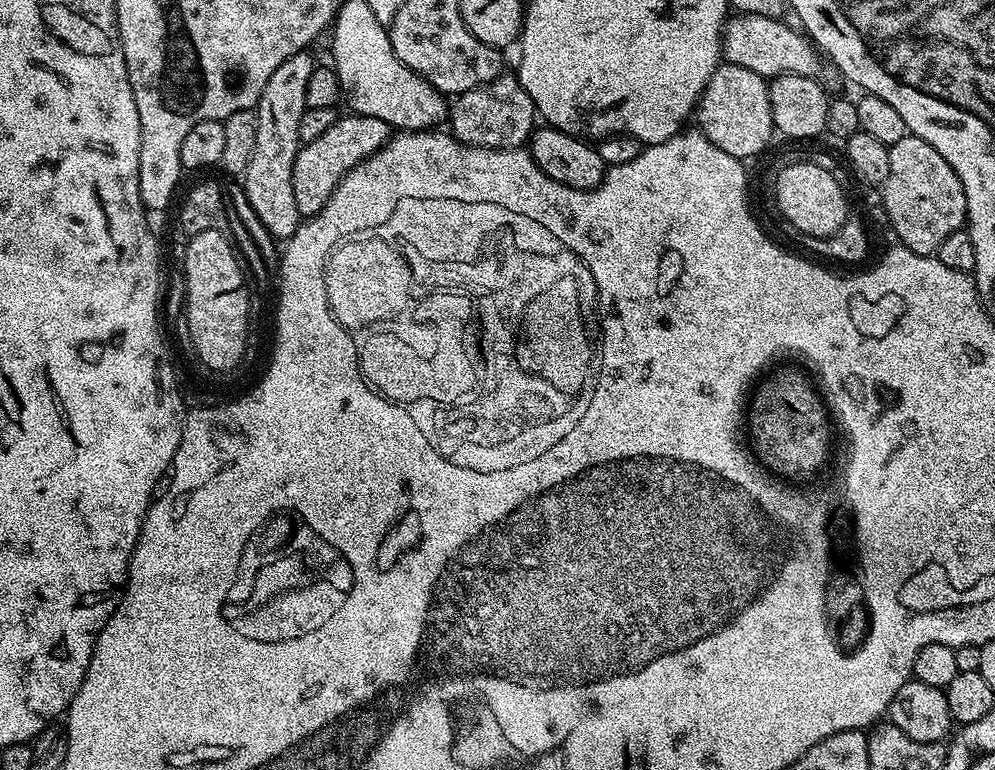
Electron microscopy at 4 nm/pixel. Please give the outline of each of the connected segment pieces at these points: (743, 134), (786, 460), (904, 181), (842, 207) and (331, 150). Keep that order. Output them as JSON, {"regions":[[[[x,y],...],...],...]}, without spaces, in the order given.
{"regions":[[[[721,63],[706,82],[694,113],[703,139],[714,142],[718,150],[726,150],[726,154],[737,158],[758,155],[774,137],[768,85],[769,81],[754,74],[754,70],[742,70],[742,66]]],[[[788,368],[785,372],[778,373],[773,380],[761,379],[750,396],[752,409],[749,412],[747,409],[746,412],[746,432],[748,428],[748,436],[752,439],[750,448],[755,459],[759,460],[760,465],[768,469],[773,477],[787,478],[792,482],[808,482],[815,472],[823,470],[824,463],[832,456],[832,428],[834,432],[830,409],[823,395],[818,391],[817,385],[803,371],[800,372]]],[[[906,135],[902,142],[894,142],[888,149],[890,174],[882,185],[883,207],[886,223],[892,227],[895,239],[923,256],[931,256],[942,246],[950,234],[965,227],[968,211],[966,194],[958,174],[950,170],[950,162],[922,138]]],[[[788,164],[776,176],[776,208],[784,215],[784,220],[796,232],[804,236],[812,236],[813,241],[827,240],[842,230],[844,223],[849,220],[848,196],[842,185],[836,181],[836,176],[828,168],[820,164]]],[[[355,114],[341,115],[330,126],[330,130],[322,130],[318,138],[301,144],[298,154],[294,158],[294,202],[298,206],[298,214],[301,218],[307,218],[318,214],[322,206],[334,194],[338,182],[354,166],[358,166],[366,158],[370,158],[378,151],[386,141],[390,139],[390,129],[382,118],[370,118]]]]}

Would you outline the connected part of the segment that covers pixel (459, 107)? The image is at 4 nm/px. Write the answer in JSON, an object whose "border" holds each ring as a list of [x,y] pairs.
{"border":[[[502,74],[488,84],[466,90],[450,104],[451,135],[475,148],[522,148],[529,143],[538,124],[538,113],[530,94],[520,85],[519,75]]]}

